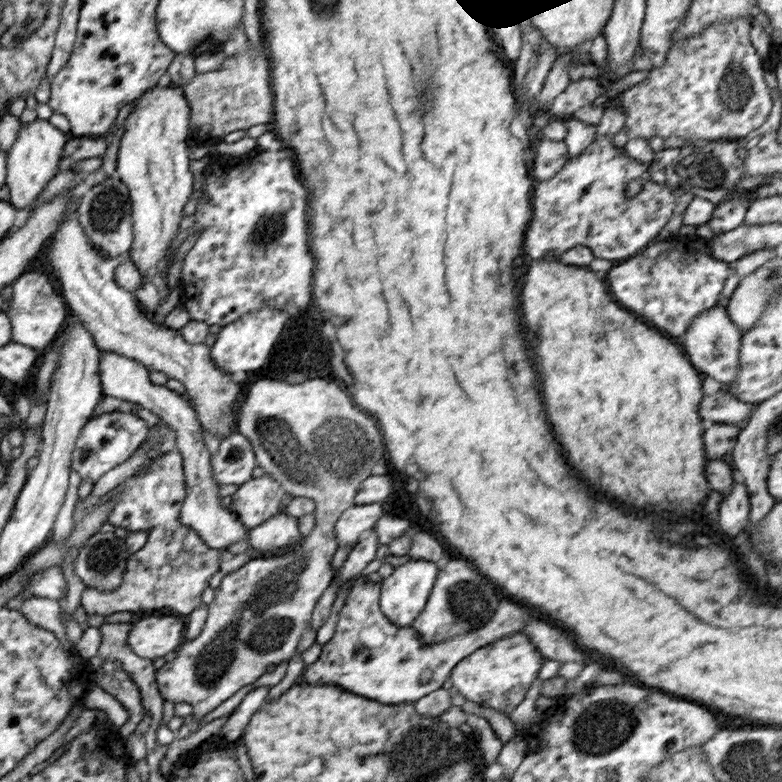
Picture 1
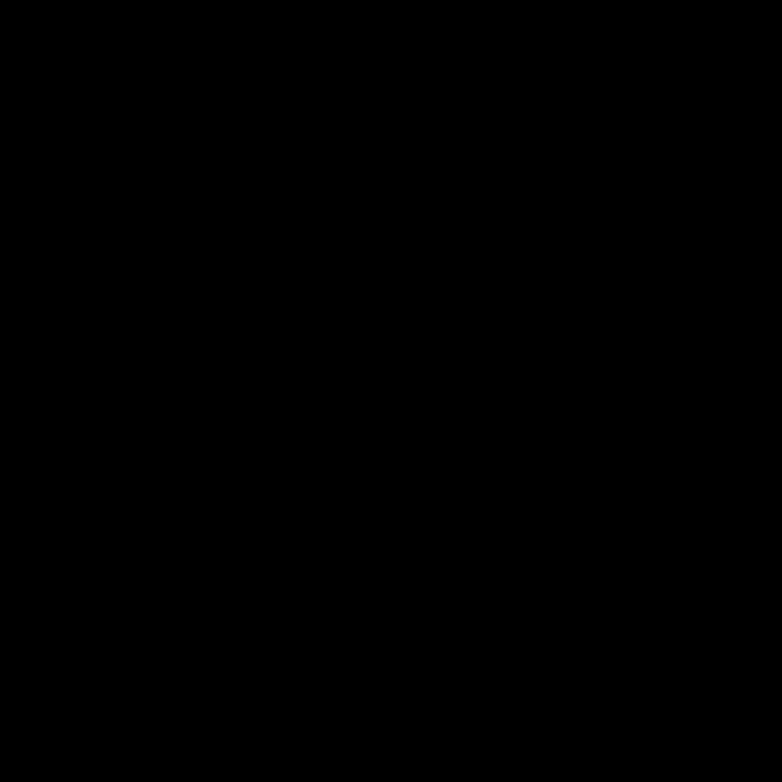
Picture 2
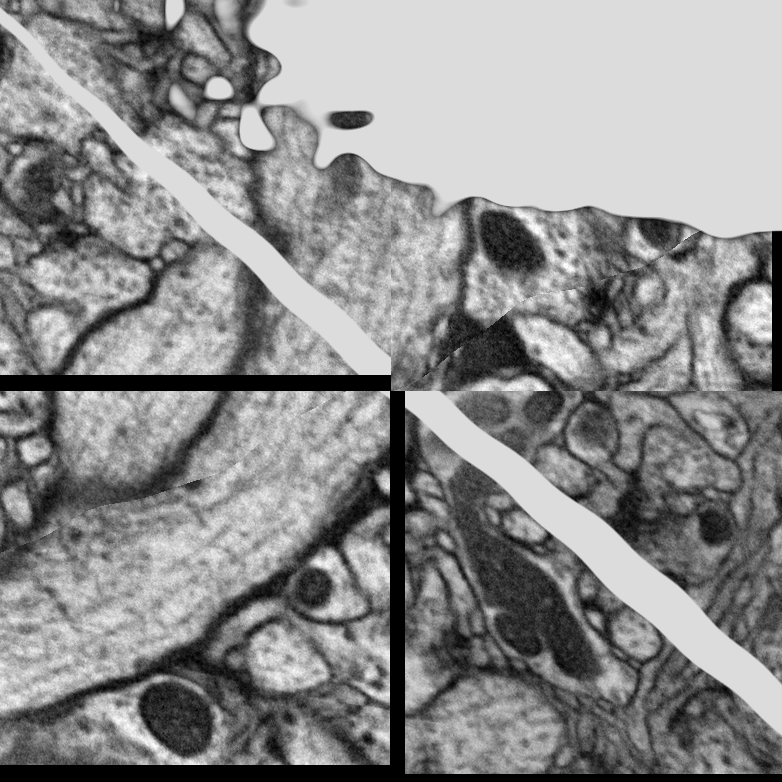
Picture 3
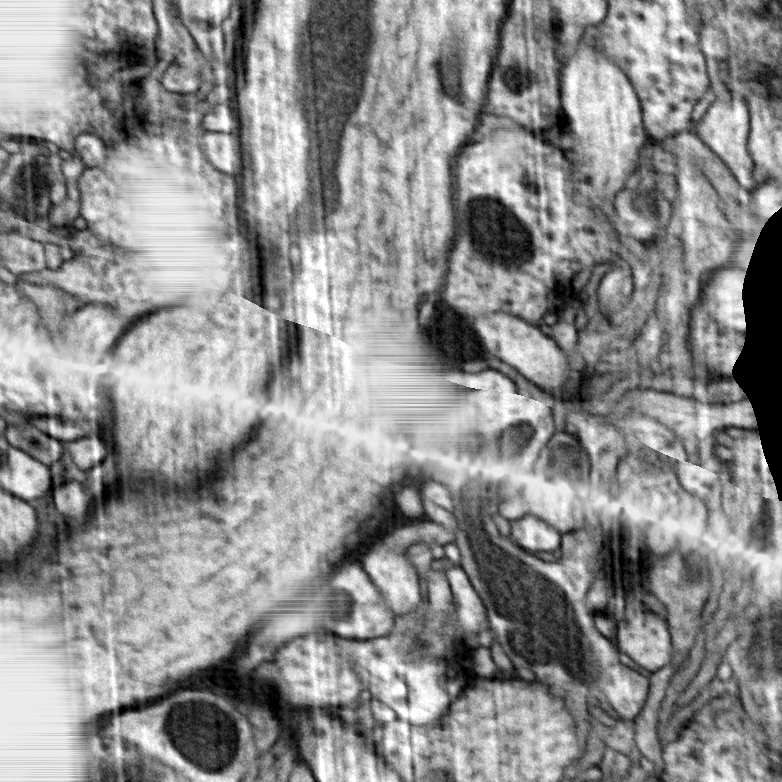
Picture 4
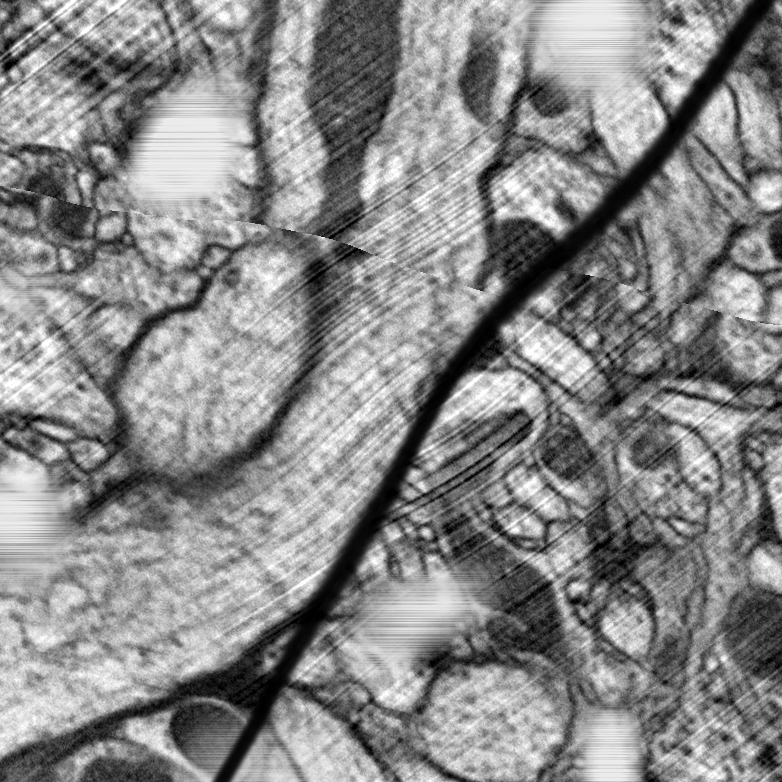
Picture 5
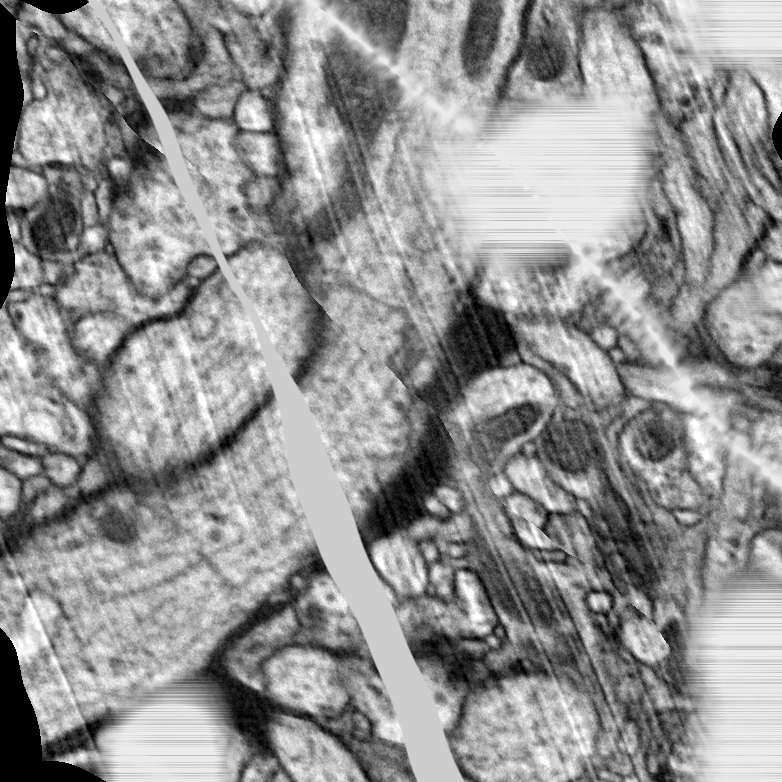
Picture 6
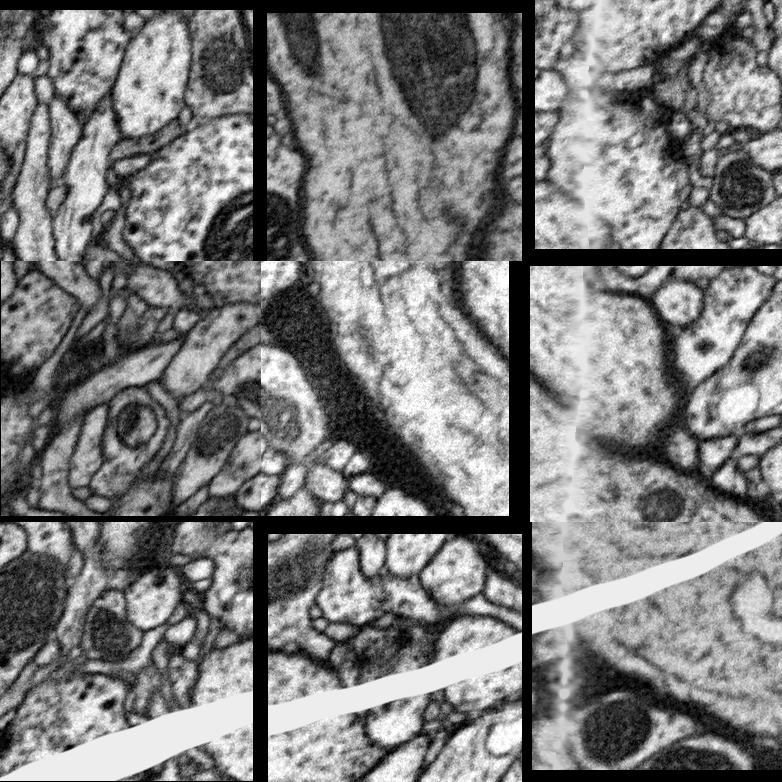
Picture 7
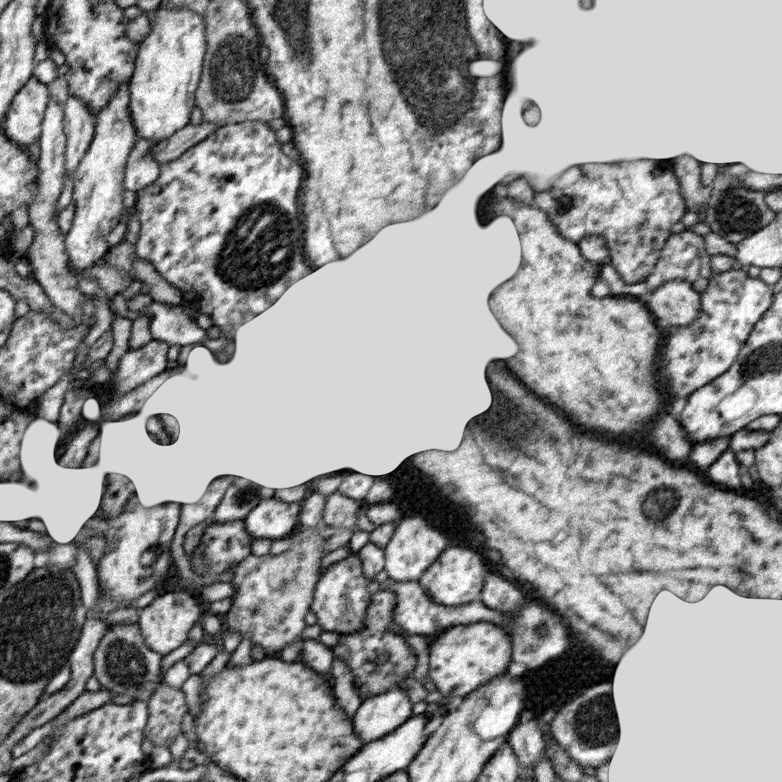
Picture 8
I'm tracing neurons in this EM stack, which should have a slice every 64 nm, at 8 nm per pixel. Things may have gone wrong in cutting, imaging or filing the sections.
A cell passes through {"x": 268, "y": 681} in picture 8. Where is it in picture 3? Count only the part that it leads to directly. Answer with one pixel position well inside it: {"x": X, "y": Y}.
{"x": 493, "y": 733}

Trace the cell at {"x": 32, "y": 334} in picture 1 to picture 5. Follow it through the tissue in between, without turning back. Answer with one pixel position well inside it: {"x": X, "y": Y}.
{"x": 738, "y": 295}

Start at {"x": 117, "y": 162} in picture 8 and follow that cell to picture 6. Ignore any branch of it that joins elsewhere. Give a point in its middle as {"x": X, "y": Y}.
{"x": 696, "y": 224}

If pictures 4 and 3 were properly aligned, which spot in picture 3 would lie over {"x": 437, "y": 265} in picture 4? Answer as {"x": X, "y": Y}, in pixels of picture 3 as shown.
{"x": 453, "y": 278}

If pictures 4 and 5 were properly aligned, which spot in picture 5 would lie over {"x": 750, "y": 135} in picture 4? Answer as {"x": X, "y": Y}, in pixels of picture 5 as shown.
{"x": 738, "y": 126}

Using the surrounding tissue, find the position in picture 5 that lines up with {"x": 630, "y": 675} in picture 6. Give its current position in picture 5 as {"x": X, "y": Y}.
{"x": 607, "y": 663}

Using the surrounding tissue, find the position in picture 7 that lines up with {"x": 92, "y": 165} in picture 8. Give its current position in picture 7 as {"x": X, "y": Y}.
{"x": 79, "y": 154}

